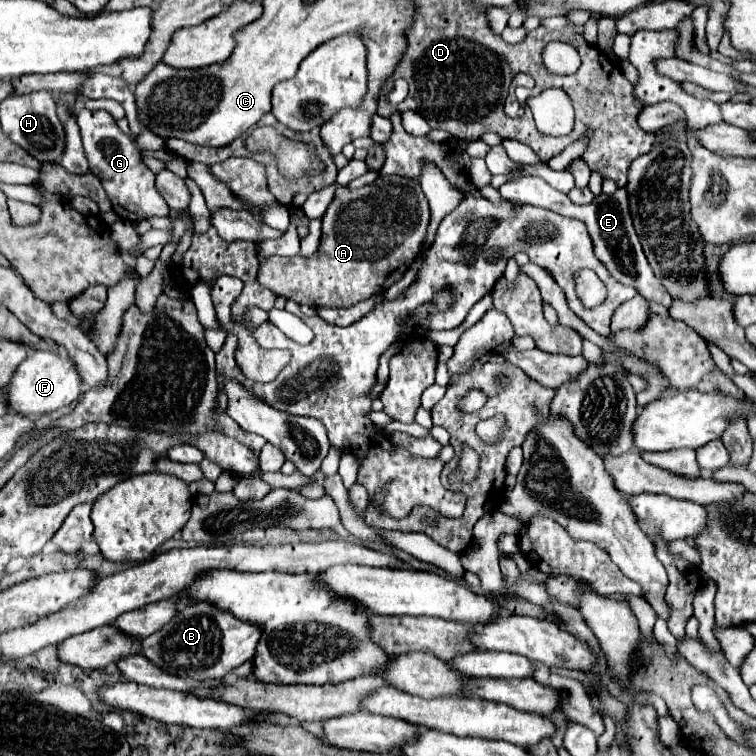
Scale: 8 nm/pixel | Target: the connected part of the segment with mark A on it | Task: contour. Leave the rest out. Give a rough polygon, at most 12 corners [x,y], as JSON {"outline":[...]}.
{"outline":[[418,180],[338,186],[318,252],[270,256],[258,282],[350,308],[422,250]]}

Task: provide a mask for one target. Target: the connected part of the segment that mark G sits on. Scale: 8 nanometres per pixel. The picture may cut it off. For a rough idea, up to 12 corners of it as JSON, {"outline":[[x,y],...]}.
{"outline":[[80,110],[90,172],[114,206],[168,216],[134,140],[106,110]]}

